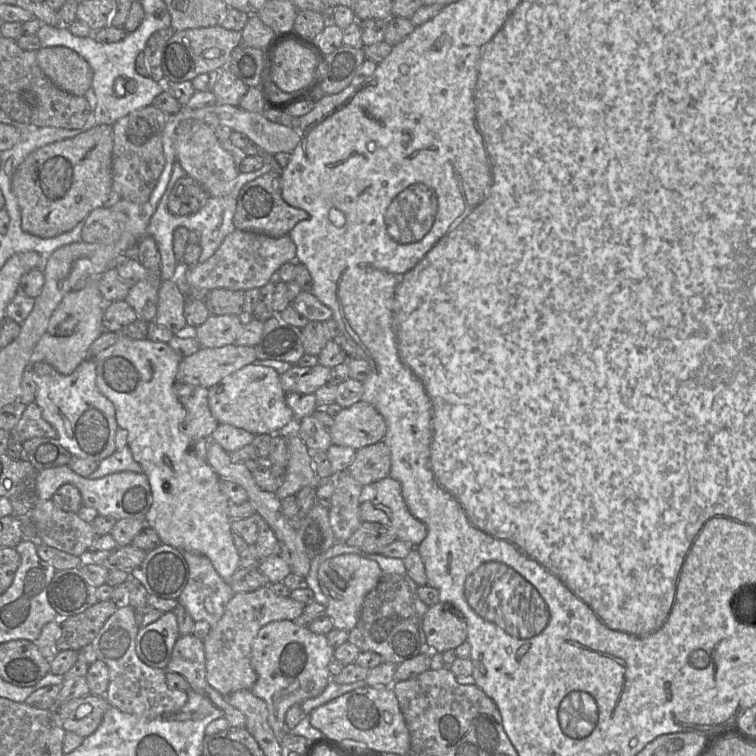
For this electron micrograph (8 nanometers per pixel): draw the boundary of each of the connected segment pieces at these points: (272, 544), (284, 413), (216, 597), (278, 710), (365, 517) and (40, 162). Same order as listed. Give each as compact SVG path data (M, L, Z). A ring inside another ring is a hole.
M257 512L245 519L231 520L232 533L239 534L253 547L259 562L270 556L280 556L281 548L275 533Z
M249 364L226 376L208 389L208 404L219 424L242 428L253 435L282 434L289 432L295 424L293 411L286 402L280 374L272 367Z
M181 552L188 565L189 575L177 601L195 622L206 621L214 627L234 593L209 558L195 552Z
M290 620L274 621L259 630L251 649L251 665L257 681L250 691L267 704L268 723L279 739L287 732L285 715L288 709L319 696L327 687L334 650L325 635L315 634Z
M385 477L363 487L360 495L362 522L380 523L390 528L397 540L417 548L427 536L426 525L409 511L401 484Z
M95 125L28 155L17 167L11 182L21 212L22 230L52 238L70 231L94 209L104 206L112 189L112 152L112 126Z

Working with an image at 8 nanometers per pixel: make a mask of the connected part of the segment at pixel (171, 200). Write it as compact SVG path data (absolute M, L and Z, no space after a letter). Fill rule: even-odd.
M185 174L175 182L169 194L167 206L175 215L190 215L200 210L209 197L196 179Z

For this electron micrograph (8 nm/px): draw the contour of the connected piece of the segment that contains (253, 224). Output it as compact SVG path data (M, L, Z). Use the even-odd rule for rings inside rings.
M271 170L246 183L239 192L233 222L236 229L256 232L270 237L281 237L290 233L294 226L310 217L303 209L286 203L282 197L282 174Z

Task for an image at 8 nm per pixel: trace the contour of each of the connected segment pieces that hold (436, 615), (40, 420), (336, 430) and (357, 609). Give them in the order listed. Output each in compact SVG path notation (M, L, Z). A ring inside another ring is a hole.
M439 602L429 607L423 628L431 652L443 653L467 641L465 620L448 604Z
M32 402L26 406L11 435L23 443L37 437L57 438L57 431L43 418L42 411L36 402Z
M362 400L343 408L329 429L332 444L355 450L383 441L386 432L382 415L373 405Z
M342 554L321 563L317 577L327 599L326 615L332 620L334 628L349 633L356 626L366 595L383 575L377 562L356 554Z

